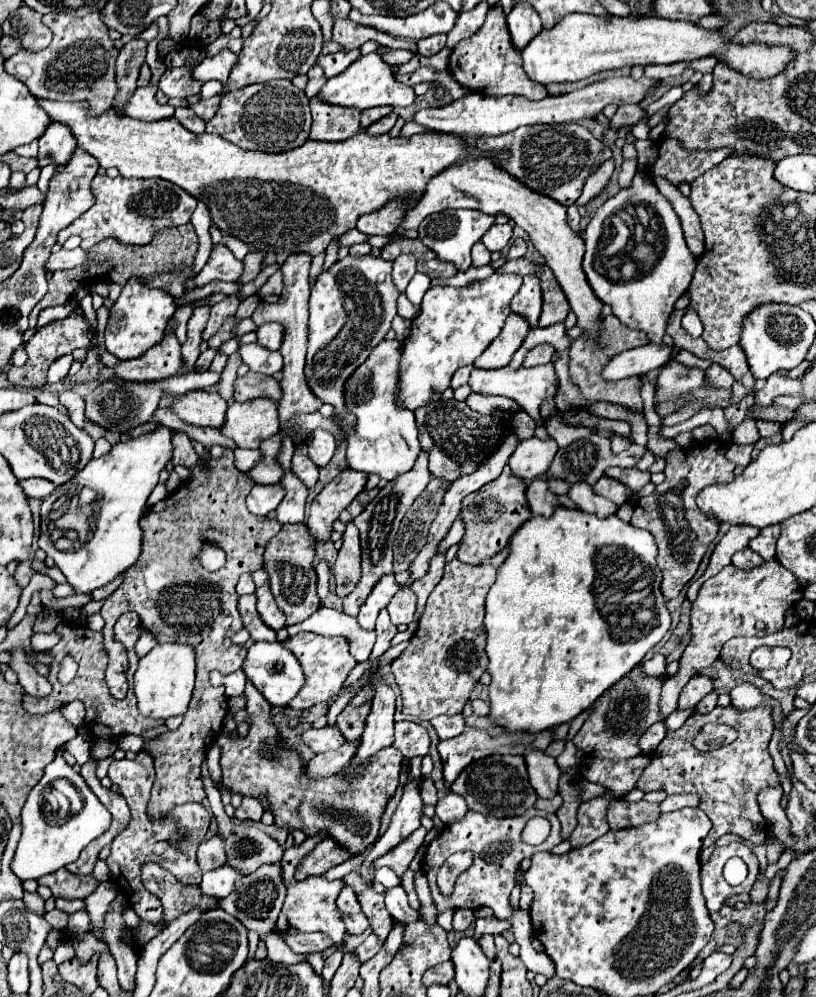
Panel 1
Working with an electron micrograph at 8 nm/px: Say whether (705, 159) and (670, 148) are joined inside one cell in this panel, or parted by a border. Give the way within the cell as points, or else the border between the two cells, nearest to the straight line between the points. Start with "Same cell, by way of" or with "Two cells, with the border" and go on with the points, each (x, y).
Same cell, by way of (688, 154)

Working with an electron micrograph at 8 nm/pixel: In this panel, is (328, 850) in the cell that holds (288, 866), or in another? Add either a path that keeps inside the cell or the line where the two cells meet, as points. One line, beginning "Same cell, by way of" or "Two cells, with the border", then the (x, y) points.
Two cells, with the border (294, 881), (296, 867), (299, 865), (300, 859), (308, 851), (313, 850), (319, 842), (326, 839)

